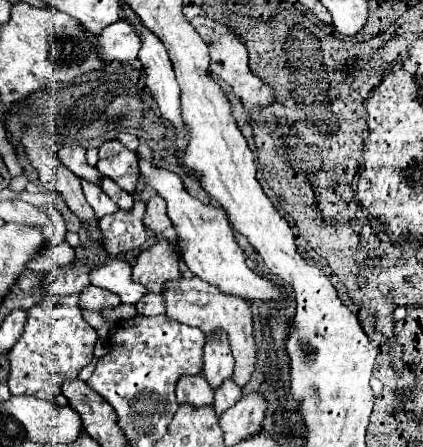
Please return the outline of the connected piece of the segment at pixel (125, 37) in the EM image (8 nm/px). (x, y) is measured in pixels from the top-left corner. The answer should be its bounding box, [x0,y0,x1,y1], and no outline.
[89,19,141,61]

